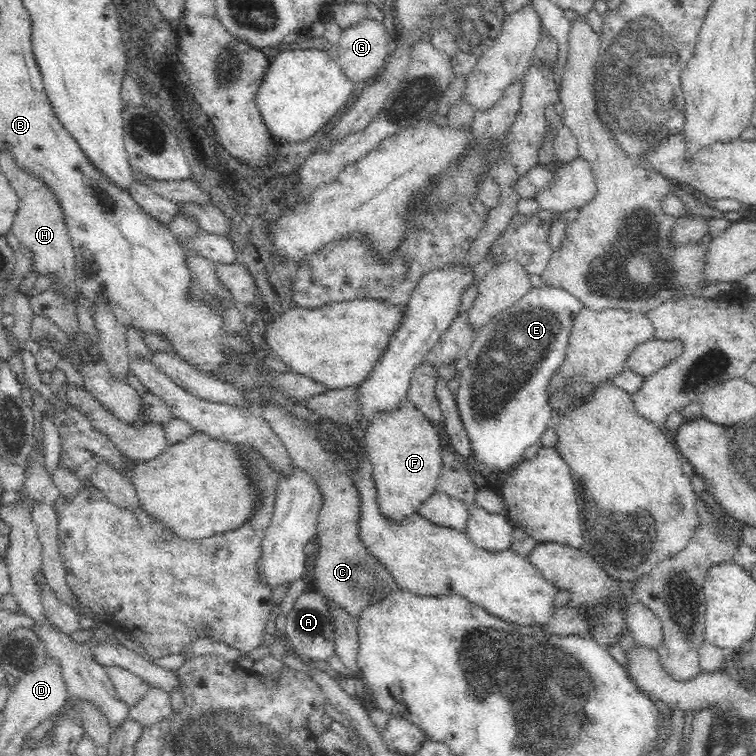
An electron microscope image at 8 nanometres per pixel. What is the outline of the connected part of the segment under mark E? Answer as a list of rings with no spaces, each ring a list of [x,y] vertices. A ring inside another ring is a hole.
[[[548,283],[540,288],[534,288],[533,286],[528,290],[526,295],[520,296],[518,300],[514,300],[514,303],[506,308],[504,311],[497,313],[487,324],[482,324],[475,334],[475,339],[471,344],[470,350],[465,354],[468,360],[468,366],[458,373],[460,377],[460,388],[455,395],[457,407],[459,410],[460,418],[464,423],[465,429],[470,435],[473,449],[478,453],[479,459],[483,460],[487,466],[493,466],[498,473],[503,472],[506,468],[510,468],[512,464],[516,464],[520,458],[523,458],[523,450],[532,446],[533,444],[539,445],[539,438],[542,436],[544,430],[552,423],[556,408],[552,403],[552,396],[550,396],[550,382],[558,376],[558,372],[562,370],[564,362],[569,350],[569,342],[571,330],[573,329],[576,316],[583,310],[583,305],[578,301],[577,297],[570,294],[564,288],[558,288]]]

